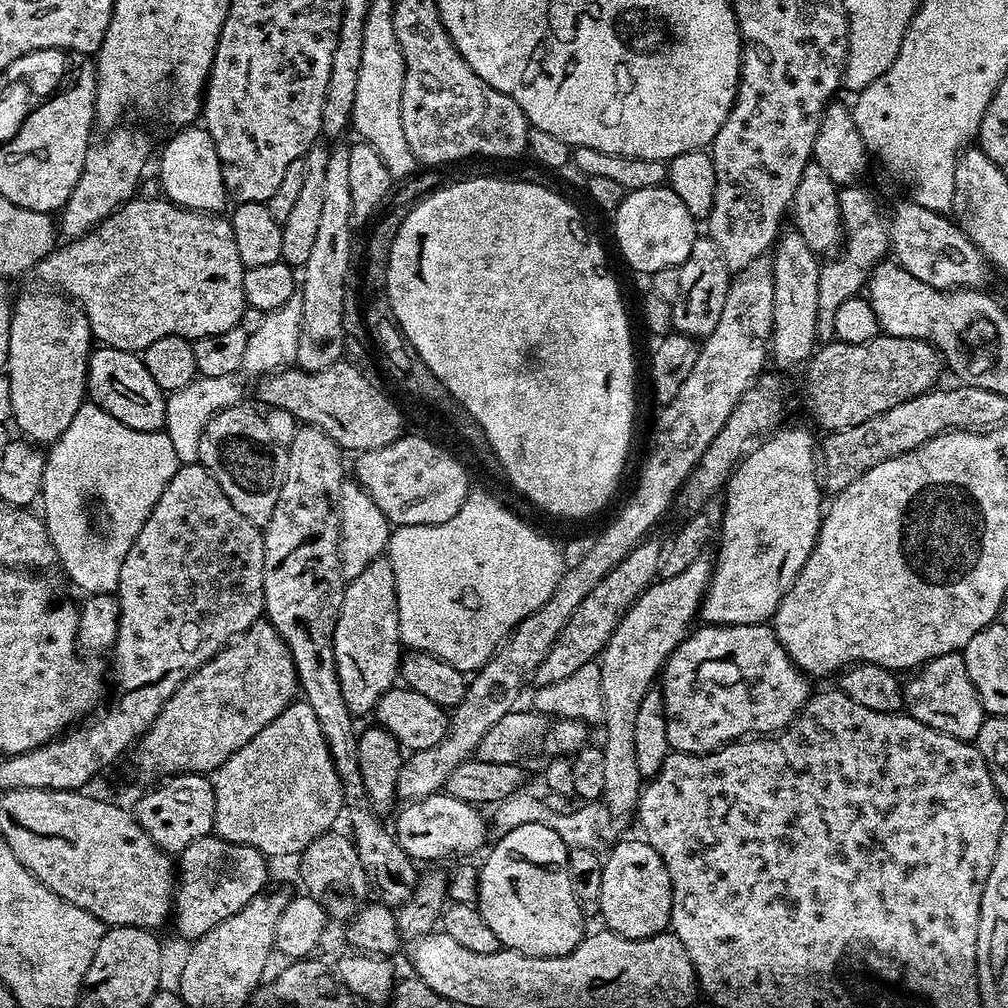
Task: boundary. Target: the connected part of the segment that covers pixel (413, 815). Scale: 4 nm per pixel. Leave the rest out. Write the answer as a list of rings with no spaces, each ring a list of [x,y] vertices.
[[[437,794],[434,796],[428,796],[425,800],[413,800],[411,802],[405,803],[403,805],[405,808],[402,809],[401,807],[399,809],[400,817],[396,820],[396,828],[394,827],[394,835],[396,837],[397,842],[400,843],[402,846],[402,850],[406,850],[406,854],[408,856],[411,856],[413,860],[417,862],[423,862],[423,860],[440,860],[443,858],[443,856],[464,856],[460,858],[468,858],[471,854],[471,852],[476,852],[479,850],[480,847],[484,844],[484,839],[488,836],[488,828],[486,825],[484,825],[484,816],[479,807],[475,804],[467,804],[466,802],[462,802],[458,798],[454,798],[453,796],[449,796],[447,794]]]

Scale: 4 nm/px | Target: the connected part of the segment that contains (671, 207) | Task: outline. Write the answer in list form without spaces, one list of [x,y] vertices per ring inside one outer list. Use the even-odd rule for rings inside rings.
[[[667,186],[643,188],[633,192],[625,191],[622,206],[614,213],[616,220],[616,244],[620,247],[620,256],[636,272],[651,274],[667,268],[679,268],[690,258],[690,249],[694,247],[698,235],[698,221],[692,217],[690,210],[682,203],[682,198],[674,194]]]

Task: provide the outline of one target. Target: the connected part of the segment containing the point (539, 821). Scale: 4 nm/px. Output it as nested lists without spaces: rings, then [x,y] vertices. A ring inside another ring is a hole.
[[[521,790],[511,795],[510,798],[504,799],[493,812],[495,812],[494,822],[499,837],[505,836],[510,830],[516,830],[518,826],[524,824],[546,825],[562,838],[570,850],[588,849],[601,854],[609,851],[619,837],[615,826],[616,818],[610,814],[609,808],[602,800],[587,801],[566,815],[550,809],[550,806],[545,804],[543,797],[534,796],[528,793],[528,790]]]

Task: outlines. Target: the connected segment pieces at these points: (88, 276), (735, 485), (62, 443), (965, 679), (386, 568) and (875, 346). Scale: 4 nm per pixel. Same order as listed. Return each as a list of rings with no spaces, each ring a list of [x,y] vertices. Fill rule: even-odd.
[[[167,198],[140,199],[121,204],[85,236],[54,247],[36,264],[34,276],[44,283],[41,285],[76,301],[90,322],[93,337],[110,348],[140,354],[158,342],[158,338],[182,336],[194,341],[206,334],[222,334],[222,330],[237,327],[246,307],[242,294],[245,266],[238,258],[238,246],[234,246],[231,219],[180,208]]]
[[[800,424],[788,427],[781,426],[767,438],[761,439],[755,450],[749,452],[728,477],[722,496],[724,515],[718,525],[720,545],[716,548],[712,579],[708,581],[708,590],[698,613],[705,625],[763,624],[771,621],[816,545],[822,519],[822,484],[817,476],[818,440],[812,437],[810,429]]]
[[[85,402],[78,414],[74,414],[70,426],[62,430],[59,438],[47,449],[44,458],[42,519],[48,528],[59,567],[64,567],[65,574],[81,588],[81,593],[115,593],[118,574],[122,574],[122,562],[130,546],[134,546],[138,530],[146,526],[146,518],[150,518],[158,498],[162,498],[162,490],[166,490],[170,478],[174,478],[180,465],[180,459],[178,454],[174,454],[174,445],[170,443],[167,431],[134,430],[91,402]],[[91,500],[100,503],[100,516],[104,519],[100,529],[92,528],[92,512],[88,509]]]
[[[947,652],[936,656],[913,676],[916,677],[904,684],[907,715],[959,740],[975,741],[978,730],[982,730],[986,713],[978,698],[978,690],[974,690],[974,682],[970,682],[963,655],[960,652]]]
[[[387,558],[370,562],[358,578],[344,586],[342,610],[334,626],[334,662],[343,700],[354,716],[368,715],[375,709],[382,694],[397,683],[402,645],[398,626],[398,594],[392,563]]]
[[[887,334],[870,338],[870,342],[857,344],[833,339],[817,347],[803,369],[804,400],[808,403],[809,414],[824,427],[824,430],[837,432],[843,428],[858,426],[858,422],[866,422],[910,398],[933,391],[941,383],[940,368],[942,372],[940,352],[926,340],[898,338]]]

